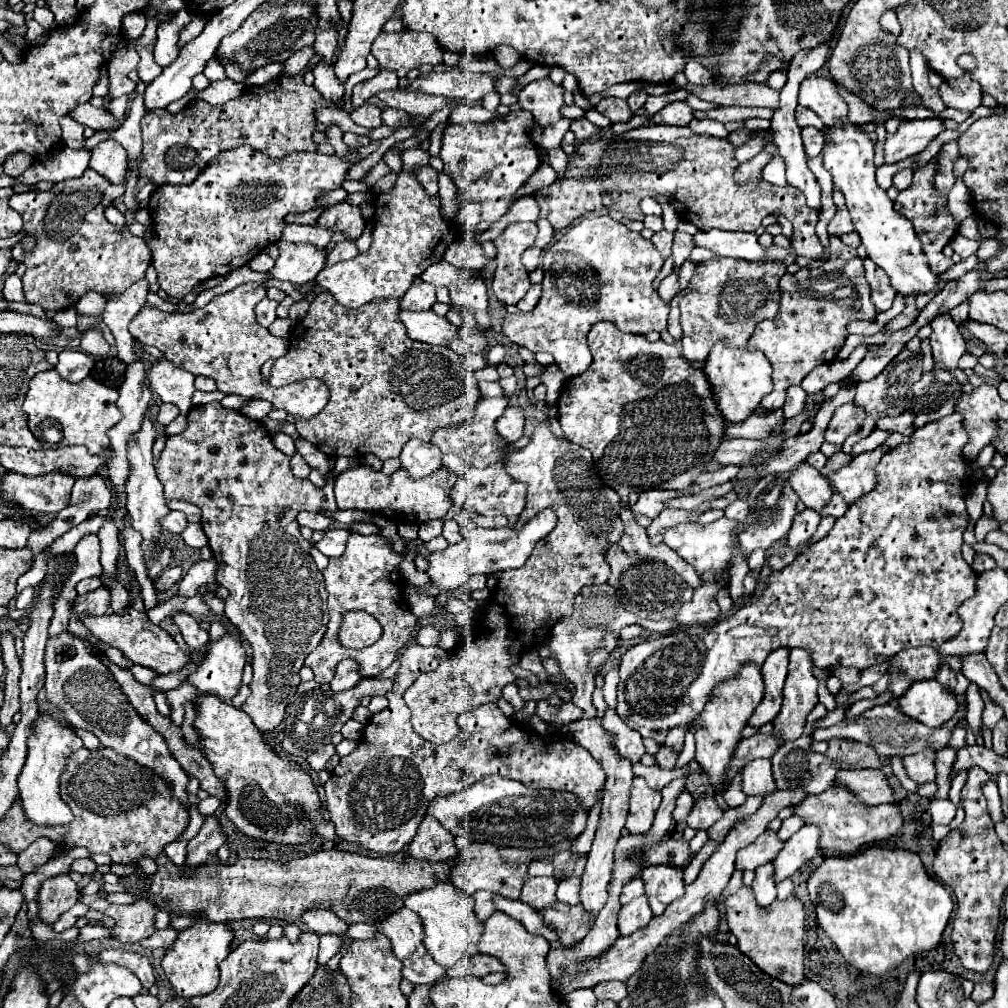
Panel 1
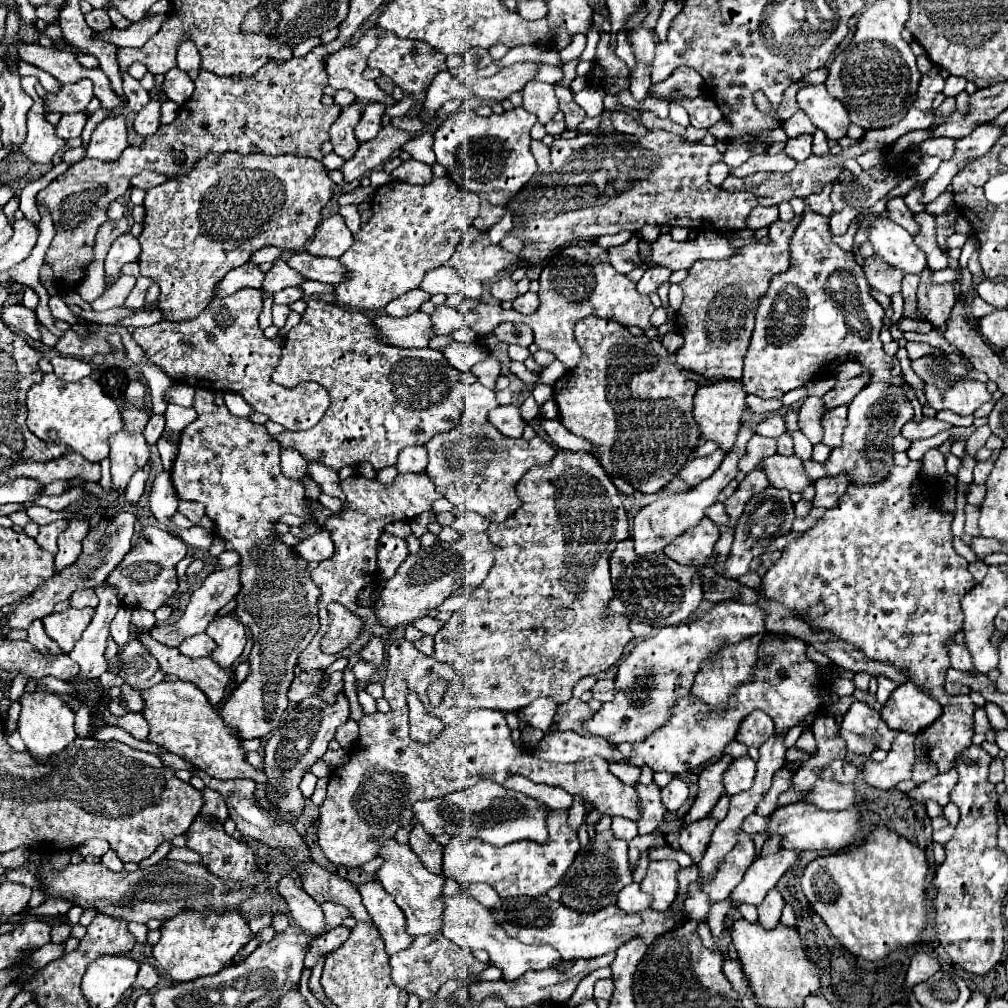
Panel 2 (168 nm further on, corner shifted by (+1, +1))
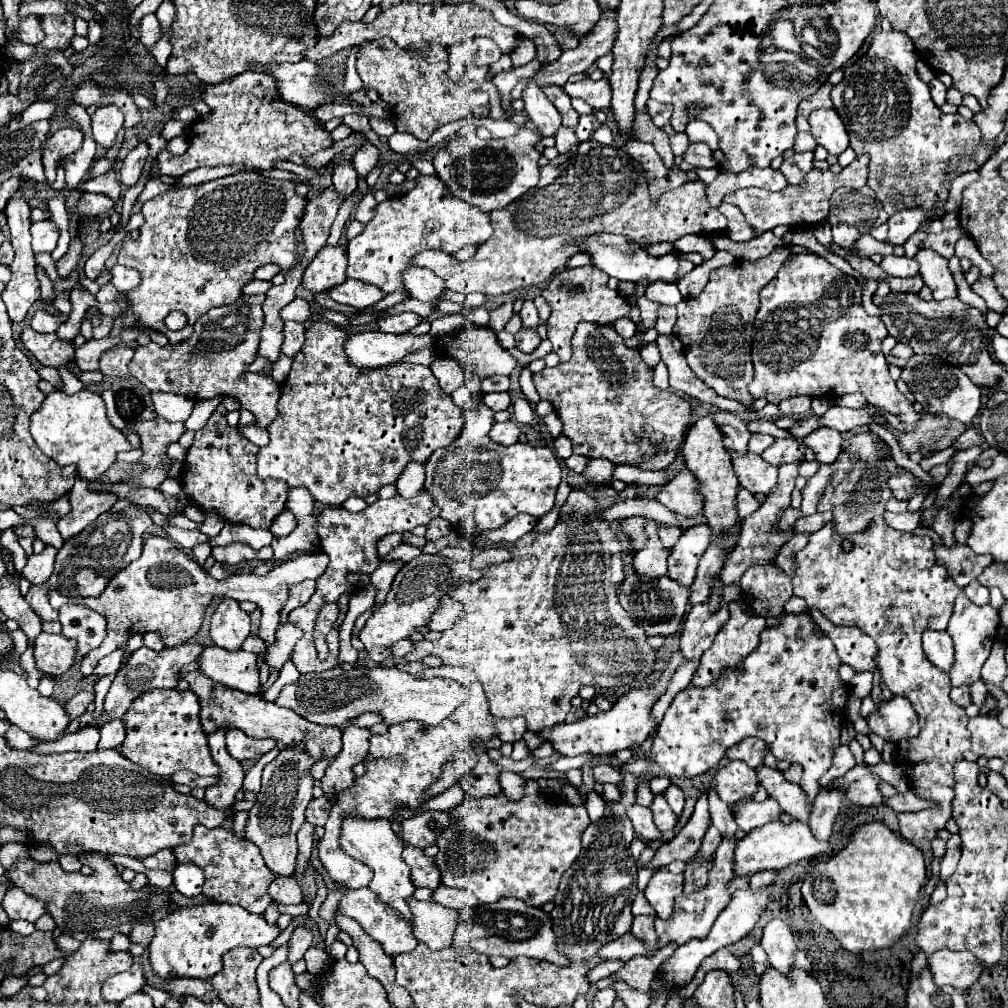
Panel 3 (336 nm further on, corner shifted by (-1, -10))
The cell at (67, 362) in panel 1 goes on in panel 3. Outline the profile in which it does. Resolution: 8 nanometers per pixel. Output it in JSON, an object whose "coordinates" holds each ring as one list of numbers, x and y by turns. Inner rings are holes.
{"coordinates":[[38,367,38,373,40,373,42,379,50,381,56,389,62,389,62,379,58,375,58,369,54,369,54,367]]}

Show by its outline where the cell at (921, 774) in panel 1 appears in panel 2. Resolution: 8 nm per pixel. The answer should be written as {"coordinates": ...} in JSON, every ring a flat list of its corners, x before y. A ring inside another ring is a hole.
{"coordinates":[[900,732,884,762,866,760,860,770,864,772,864,780,868,786,890,790,898,782,910,780,914,758,914,740,910,740,910,734]]}

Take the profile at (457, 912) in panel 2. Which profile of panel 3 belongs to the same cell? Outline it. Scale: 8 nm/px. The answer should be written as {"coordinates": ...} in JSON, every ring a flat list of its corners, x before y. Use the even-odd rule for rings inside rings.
{"coordinates":[[412,899,410,909,414,913,414,935,418,941,430,945,432,951,450,947,454,929,458,927,458,911,446,909,434,901]]}

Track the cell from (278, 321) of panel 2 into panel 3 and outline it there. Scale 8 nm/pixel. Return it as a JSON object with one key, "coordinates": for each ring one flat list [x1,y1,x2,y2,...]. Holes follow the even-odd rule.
{"coordinates":[[286,321,284,323,284,343,282,343,282,353,288,357,294,357,294,353,302,347,304,343,304,325,298,321]]}

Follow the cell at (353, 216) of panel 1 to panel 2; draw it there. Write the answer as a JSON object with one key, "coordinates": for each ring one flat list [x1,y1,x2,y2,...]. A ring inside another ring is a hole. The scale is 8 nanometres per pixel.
{"coordinates":[[340,214,330,216,318,226,318,232,306,244,306,252,312,256,340,258,352,246,352,232,346,228]]}

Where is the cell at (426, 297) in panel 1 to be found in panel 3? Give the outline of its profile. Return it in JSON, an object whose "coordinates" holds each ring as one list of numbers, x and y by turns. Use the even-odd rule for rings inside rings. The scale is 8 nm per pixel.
{"coordinates":[[398,313,386,319,378,321,378,329,386,333,408,333,412,327,416,327,422,321,420,315,416,313]]}

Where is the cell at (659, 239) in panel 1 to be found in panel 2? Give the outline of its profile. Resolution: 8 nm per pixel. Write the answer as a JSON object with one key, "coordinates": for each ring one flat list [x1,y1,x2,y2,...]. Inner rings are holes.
{"coordinates":[[658,266,652,268,652,270,646,270,644,276,642,276,642,280,636,284,636,290,638,290,640,294,644,294,644,296,650,296,652,292,658,290,658,286,660,286,662,282,666,282,666,280,670,278,670,274,672,274,670,270,660,270]]}

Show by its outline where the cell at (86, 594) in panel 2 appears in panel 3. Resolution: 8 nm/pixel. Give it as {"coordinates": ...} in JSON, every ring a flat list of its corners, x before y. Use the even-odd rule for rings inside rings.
{"coordinates":[[62,605,60,623,62,623,62,633,68,639,78,641,80,657,98,647,106,635,106,619,84,605]]}

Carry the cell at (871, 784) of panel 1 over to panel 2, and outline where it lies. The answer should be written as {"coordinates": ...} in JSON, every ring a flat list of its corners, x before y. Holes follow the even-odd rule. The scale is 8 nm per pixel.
{"coordinates":[[816,780,810,792,806,794,804,802,814,804,818,810,846,810,854,804,856,792,854,784,838,784,838,782,824,782]]}

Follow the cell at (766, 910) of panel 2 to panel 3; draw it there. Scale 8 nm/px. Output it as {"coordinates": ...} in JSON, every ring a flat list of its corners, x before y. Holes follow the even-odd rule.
{"coordinates":[[772,919,764,927,760,943,768,953,768,963,780,973,786,973,794,965,794,951,796,951,794,935,792,929,782,919]]}

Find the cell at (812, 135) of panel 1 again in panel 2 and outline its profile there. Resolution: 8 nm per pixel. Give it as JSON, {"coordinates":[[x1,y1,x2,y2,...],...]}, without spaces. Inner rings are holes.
{"coordinates":[[802,134,802,136,798,136,798,138,788,140,784,152,786,152,786,154,792,154,792,158,794,158,796,162,806,160,806,156,812,154,812,136,810,136,810,134]]}

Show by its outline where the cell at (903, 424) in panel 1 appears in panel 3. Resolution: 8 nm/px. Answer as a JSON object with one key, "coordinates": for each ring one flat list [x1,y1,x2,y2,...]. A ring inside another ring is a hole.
{"coordinates":[[968,427,966,433,962,433,962,437,958,437,958,441,954,441,952,447,956,447,956,449,966,449,966,447,970,447,970,445,982,445,982,441,984,441,984,439,980,437,980,433,974,431,972,427]]}

